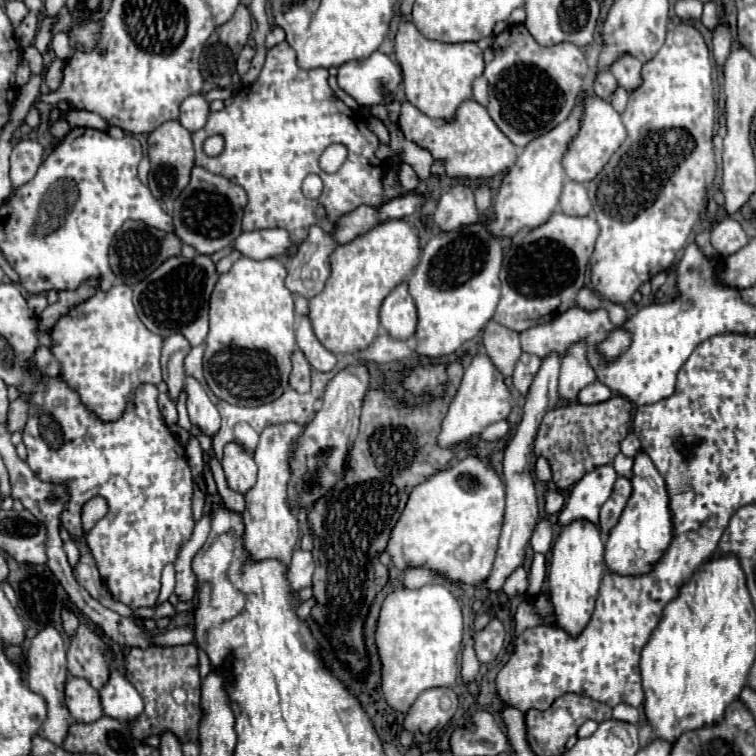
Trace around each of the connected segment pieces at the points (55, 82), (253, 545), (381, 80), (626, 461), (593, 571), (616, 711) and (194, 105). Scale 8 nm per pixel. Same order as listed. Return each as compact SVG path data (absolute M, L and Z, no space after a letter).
M51 62L49 70L45 72L45 82L49 90L57 90L61 86L61 70L63 70L63 62Z
M279 424L263 430L259 446L255 450L255 464L259 466L257 484L245 494L245 512L243 512L243 548L247 550L251 560L267 560L275 558L289 566L291 552L299 544L299 528L297 518L287 506L287 482L289 482L289 458L291 458L291 442L301 434L299 424Z
M373 52L369 58L365 60L355 60L355 62L347 62L343 66L339 66L337 72L337 84L343 92L347 92L351 98L355 98L355 102L359 106L389 106L395 100L401 100L401 82L403 82L403 74L401 74L401 66L389 58L383 52Z
M619 454L619 456L615 458L613 466L615 466L615 472L617 472L619 476L631 478L631 458L627 458L625 454Z
M573 522L565 526L553 544L551 550L551 568L549 568L549 600L557 618L557 626L567 630L571 636L579 636L587 622L591 620L599 586L605 574L603 562L603 536L599 526L591 522Z
M617 704L617 706L613 708L613 718L615 718L615 720L621 720L621 722L637 724L639 712L637 712L637 708L633 708L633 706L629 706L629 704Z
M193 94L185 98L179 114L179 122L189 130L195 132L205 126L209 116L209 102L203 98L203 94Z

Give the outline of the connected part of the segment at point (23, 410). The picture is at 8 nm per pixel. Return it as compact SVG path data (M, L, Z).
M21 394L17 400L11 402L9 406L9 420L7 420L7 428L11 432L23 430L25 422L27 422L27 412L29 412L29 398L25 394Z

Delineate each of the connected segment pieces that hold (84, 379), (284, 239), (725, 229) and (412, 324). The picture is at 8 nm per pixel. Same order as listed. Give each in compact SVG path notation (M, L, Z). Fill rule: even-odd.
M117 284L107 292L97 292L93 298L81 302L79 306L71 308L65 316L57 320L57 324L49 332L51 336L51 352L55 358L59 358L61 372L59 376L65 380L67 386L71 386L81 402L103 422L115 422L123 416L123 410L131 402L135 390L141 384L159 384L163 382L161 374L161 348L163 338L159 334L151 334L139 316L135 314L135 306L131 302L131 288L127 284Z
M283 228L255 230L255 232L243 232L233 242L233 246L247 258L263 260L263 258L285 254L291 246L291 238L289 238L289 232Z
M729 216L723 218L721 224L715 226L711 232L711 244L715 246L719 256L731 256L743 246L747 246L747 242L749 242L749 236L741 228L741 224Z
M401 282L381 306L381 324L397 340L407 340L415 334L417 328L417 310L415 302L407 292L407 282Z

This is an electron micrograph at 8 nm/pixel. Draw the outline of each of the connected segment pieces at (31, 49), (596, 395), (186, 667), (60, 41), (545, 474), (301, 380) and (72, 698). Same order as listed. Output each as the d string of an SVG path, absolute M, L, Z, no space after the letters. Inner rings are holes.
M31 44L31 46L27 46L25 50L23 50L23 58L29 62L29 68L31 68L31 72L33 74L39 74L39 72L43 72L43 58L41 58L41 52Z
M595 382L595 384L589 384L587 388L583 388L579 392L579 402L581 404L599 404L599 402L605 402L613 396L613 392L601 384L601 382Z
M193 644L187 646L173 646L173 648L131 648L127 654L127 678L139 690L145 710L137 722L131 722L131 732L137 740L147 738L149 734L161 734L171 730L181 742L197 742L199 740L199 696L201 696L201 676L199 676L199 662L197 662L197 648ZM173 688L185 688L187 700L185 704L177 704L171 696Z
M57 32L57 34L53 36L51 44L53 44L53 50L55 50L55 54L57 54L59 58L69 58L71 48L69 48L67 42L69 42L69 38L67 38L65 32Z
M543 456L537 458L537 462L535 462L535 474L537 474L537 478L541 482L545 482L545 484L551 482L551 466L549 466L547 458L543 458Z
M295 350L293 354L293 372L289 376L289 386L297 392L307 392L311 386L311 364L301 350Z
M71 678L65 688L65 704L77 722L95 722L103 716L99 692L85 678Z

